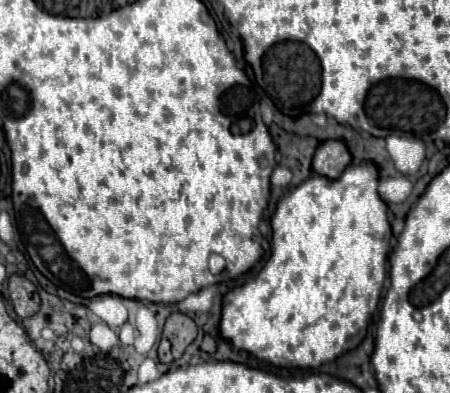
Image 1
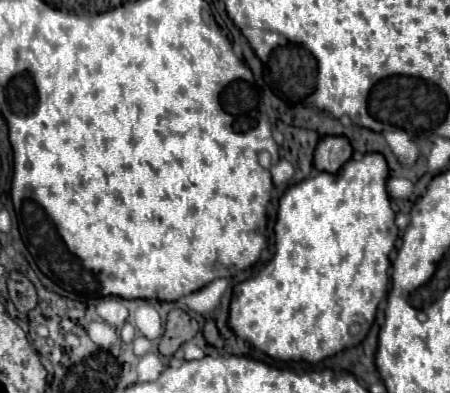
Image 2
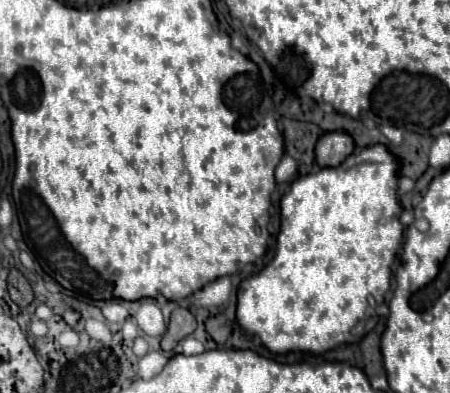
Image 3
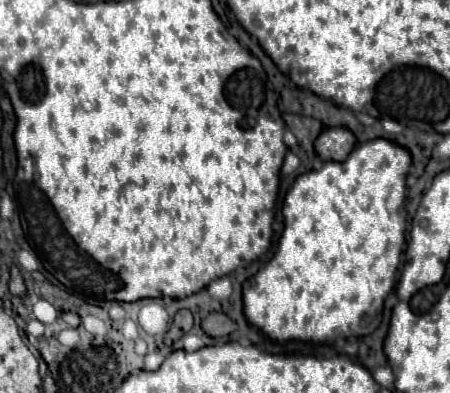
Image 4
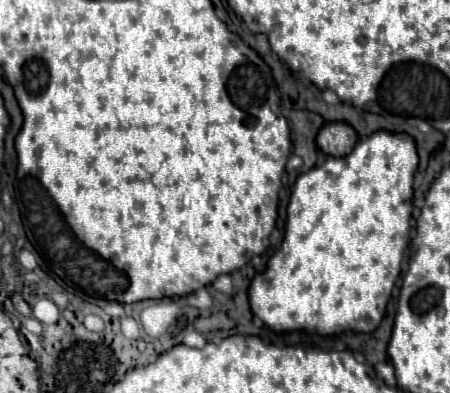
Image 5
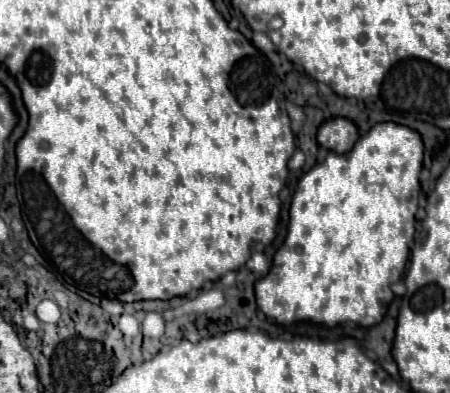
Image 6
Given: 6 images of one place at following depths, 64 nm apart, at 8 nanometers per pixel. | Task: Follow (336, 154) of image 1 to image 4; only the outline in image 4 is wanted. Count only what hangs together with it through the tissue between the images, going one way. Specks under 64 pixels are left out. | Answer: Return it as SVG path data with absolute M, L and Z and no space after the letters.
M326 128L314 142L316 154L322 162L344 162L354 146L356 138L348 128Z

